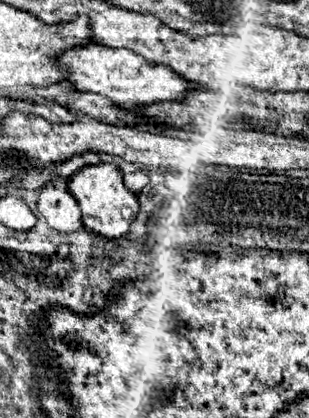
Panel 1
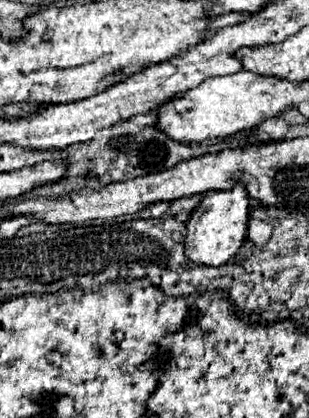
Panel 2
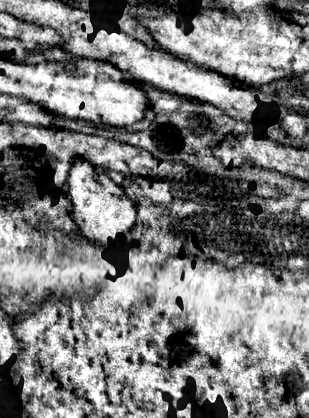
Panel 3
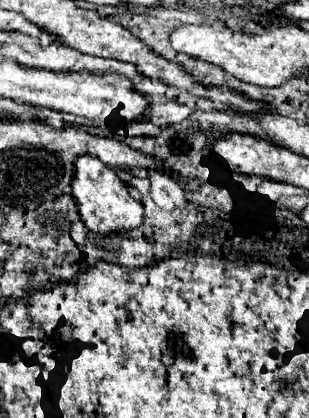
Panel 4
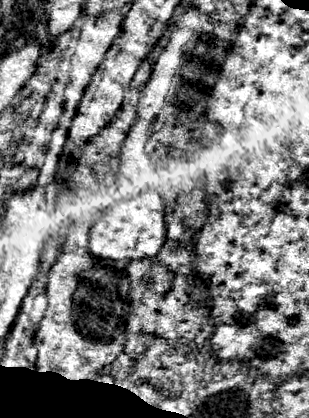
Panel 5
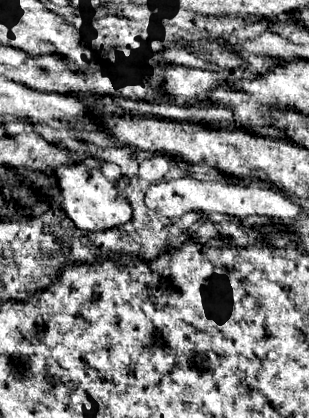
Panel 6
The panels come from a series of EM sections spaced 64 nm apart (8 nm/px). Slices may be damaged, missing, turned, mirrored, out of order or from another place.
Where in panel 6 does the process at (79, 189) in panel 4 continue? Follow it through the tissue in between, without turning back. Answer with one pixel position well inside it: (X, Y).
(93, 203)

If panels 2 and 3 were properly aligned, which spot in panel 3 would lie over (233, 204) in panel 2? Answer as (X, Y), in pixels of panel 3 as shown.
(86, 190)

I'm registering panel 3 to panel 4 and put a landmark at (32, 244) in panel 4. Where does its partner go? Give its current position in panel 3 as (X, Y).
(23, 245)

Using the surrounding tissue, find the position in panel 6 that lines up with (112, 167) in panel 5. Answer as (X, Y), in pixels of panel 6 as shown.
(163, 178)

